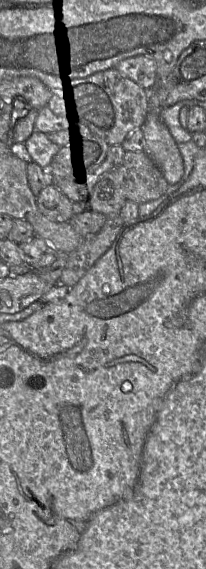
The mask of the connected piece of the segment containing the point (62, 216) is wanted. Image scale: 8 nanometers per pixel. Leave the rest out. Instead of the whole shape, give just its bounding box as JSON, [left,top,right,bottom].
[36,183,74,222]

